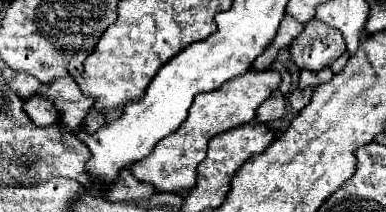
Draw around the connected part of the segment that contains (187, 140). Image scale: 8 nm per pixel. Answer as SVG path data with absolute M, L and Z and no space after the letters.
M268 68L264 72L248 70L244 76L224 82L220 90L198 94L198 98L194 98L194 102L190 106L188 118L182 122L180 130L176 130L174 134L160 140L148 158L136 162L136 166L132 164L130 172L140 182L152 184L158 192L180 192L180 190L194 188L196 168L206 158L210 138L234 128L234 126L252 122L256 116L256 108L280 86L280 82L282 82L280 72L276 72L272 68Z

